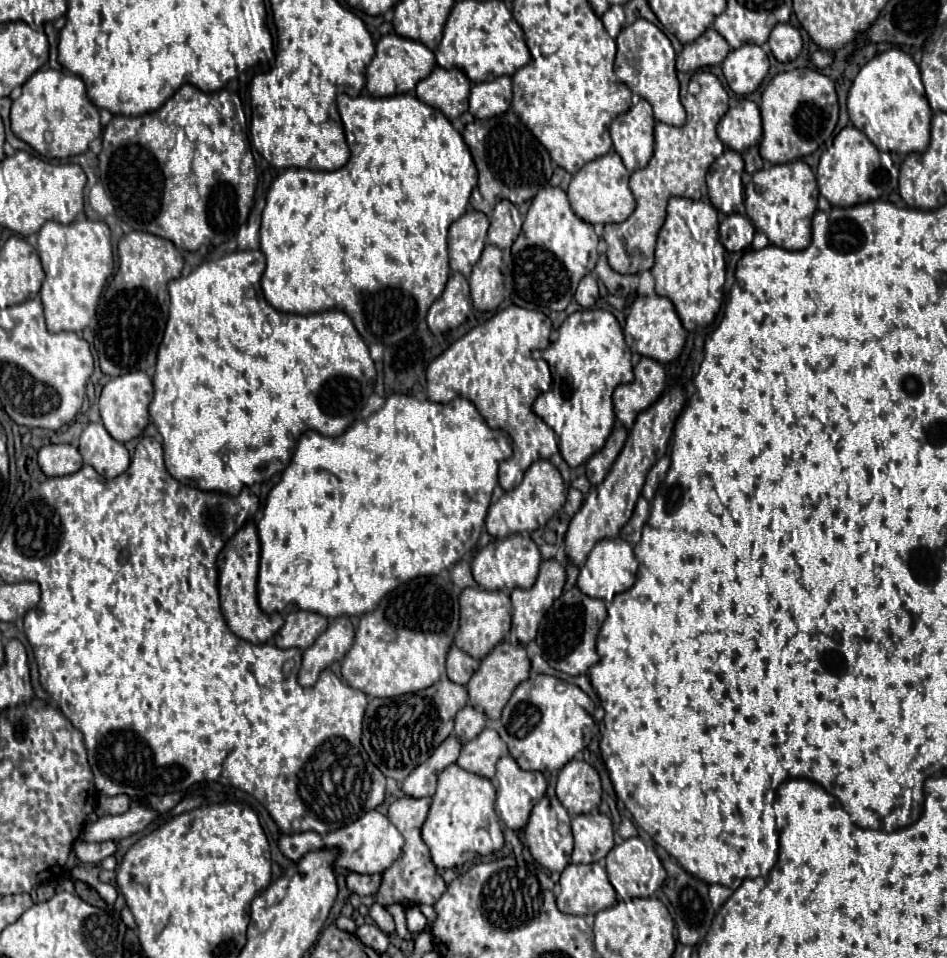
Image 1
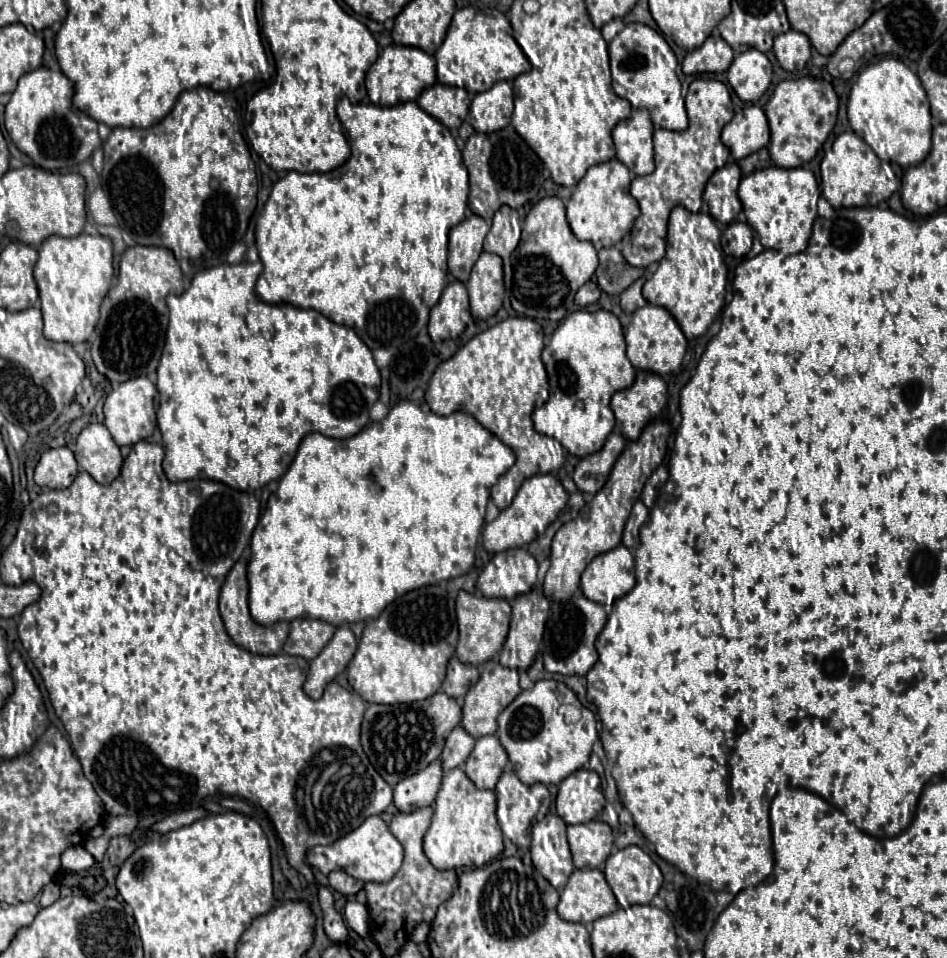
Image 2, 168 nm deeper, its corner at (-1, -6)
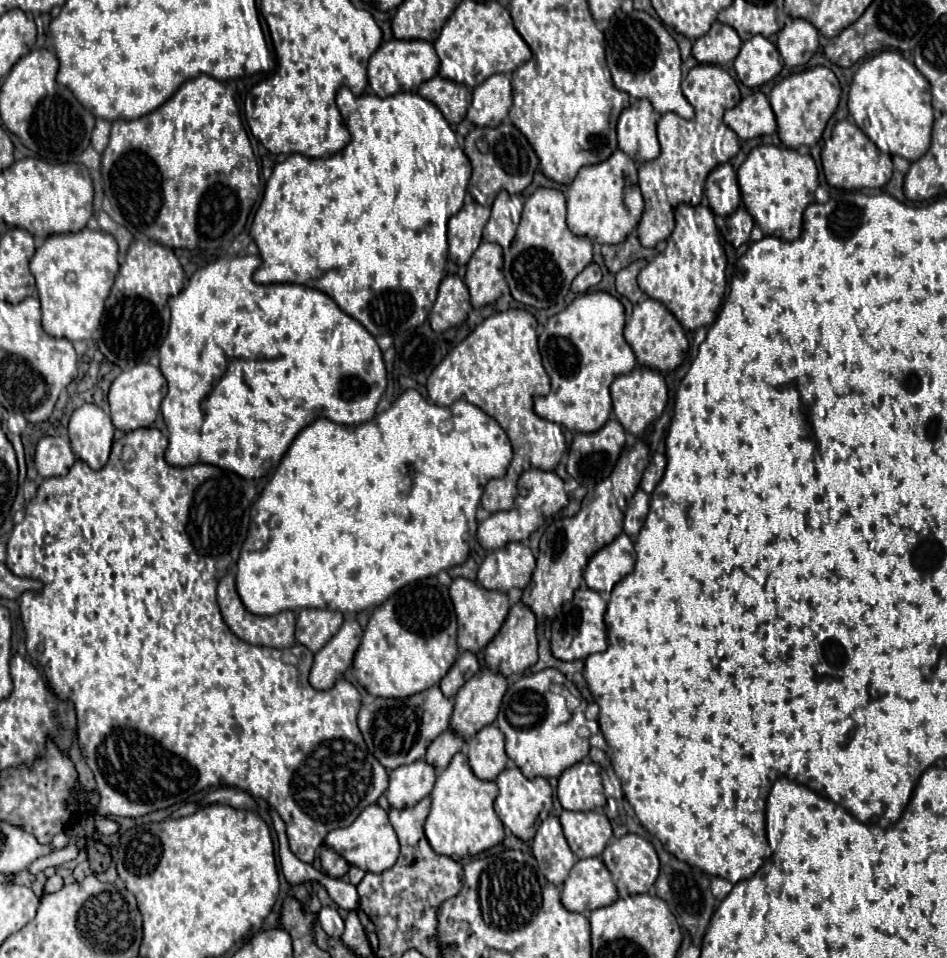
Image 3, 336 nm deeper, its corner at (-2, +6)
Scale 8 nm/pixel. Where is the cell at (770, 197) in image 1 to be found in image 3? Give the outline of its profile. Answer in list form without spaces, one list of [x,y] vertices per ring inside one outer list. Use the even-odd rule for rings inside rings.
[[[760,145],[754,147],[740,165],[738,185],[742,201],[762,233],[784,241],[794,241],[802,233],[802,213],[814,201],[818,169],[810,155],[800,155],[796,149]]]

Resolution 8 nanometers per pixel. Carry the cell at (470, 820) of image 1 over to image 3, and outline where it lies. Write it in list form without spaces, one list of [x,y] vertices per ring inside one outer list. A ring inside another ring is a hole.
[[[456,753],[450,765],[436,777],[434,789],[430,793],[432,807],[424,831],[432,849],[440,855],[456,855],[458,859],[464,859],[498,845],[504,839],[504,827],[494,813],[496,793],[496,783],[478,779],[468,765],[468,757],[464,753]]]

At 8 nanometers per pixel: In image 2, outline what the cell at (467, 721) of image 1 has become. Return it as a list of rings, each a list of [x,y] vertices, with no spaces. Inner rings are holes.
[[[457,725],[457,727],[449,733],[447,743],[445,743],[445,749],[443,749],[443,753],[441,753],[443,771],[451,771],[451,769],[455,769],[455,767],[465,765],[463,761],[469,757],[473,745],[475,745],[475,737],[471,737],[461,725]]]

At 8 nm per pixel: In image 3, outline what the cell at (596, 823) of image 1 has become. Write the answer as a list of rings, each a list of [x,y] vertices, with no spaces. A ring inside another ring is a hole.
[[[562,811],[560,825],[578,859],[598,857],[612,839],[610,821],[600,811]]]

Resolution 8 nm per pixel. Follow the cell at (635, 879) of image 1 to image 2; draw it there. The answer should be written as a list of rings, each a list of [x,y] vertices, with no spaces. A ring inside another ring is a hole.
[[[629,845],[625,849],[611,853],[605,863],[603,873],[605,873],[605,879],[607,879],[618,904],[624,909],[635,904],[651,903],[651,899],[657,895],[657,891],[663,883],[663,875],[659,871],[659,867],[655,865],[655,861],[637,845]]]

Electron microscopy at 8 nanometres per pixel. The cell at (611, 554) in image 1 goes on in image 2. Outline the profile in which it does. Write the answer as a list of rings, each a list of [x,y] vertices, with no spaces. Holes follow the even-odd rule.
[[[625,545],[597,555],[581,575],[583,595],[595,603],[611,607],[613,601],[635,587],[635,563]]]

